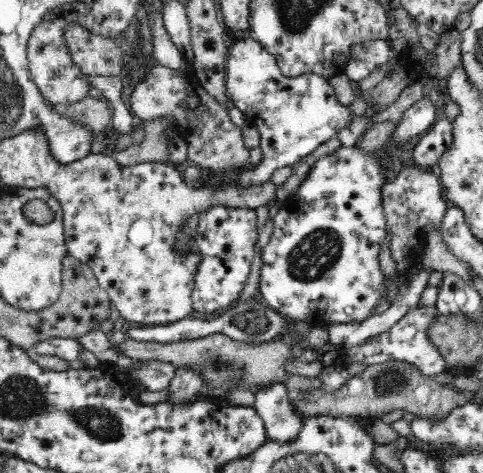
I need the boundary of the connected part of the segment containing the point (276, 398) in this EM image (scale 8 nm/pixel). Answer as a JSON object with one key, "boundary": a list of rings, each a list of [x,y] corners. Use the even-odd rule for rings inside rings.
{"boundary":[[[281,384],[257,390],[255,394],[254,408],[264,421],[266,436],[277,439],[279,443],[293,439],[301,426],[302,418],[293,413],[288,394]]]}

